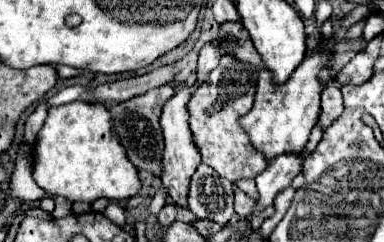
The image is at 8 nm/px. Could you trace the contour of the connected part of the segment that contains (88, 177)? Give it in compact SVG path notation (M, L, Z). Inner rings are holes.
M71 102L49 108L47 120L35 138L33 178L49 196L93 204L97 198L127 200L141 190L137 168L129 164L119 138L111 132L111 116L103 104Z

